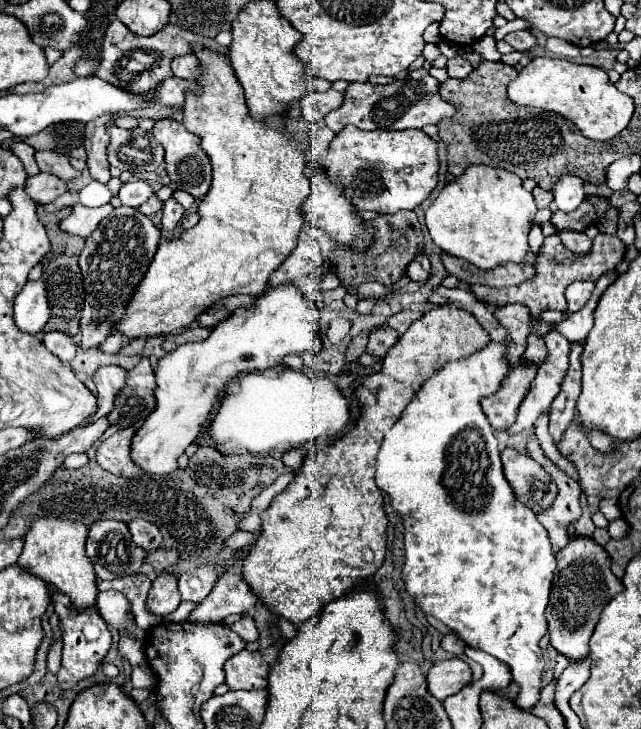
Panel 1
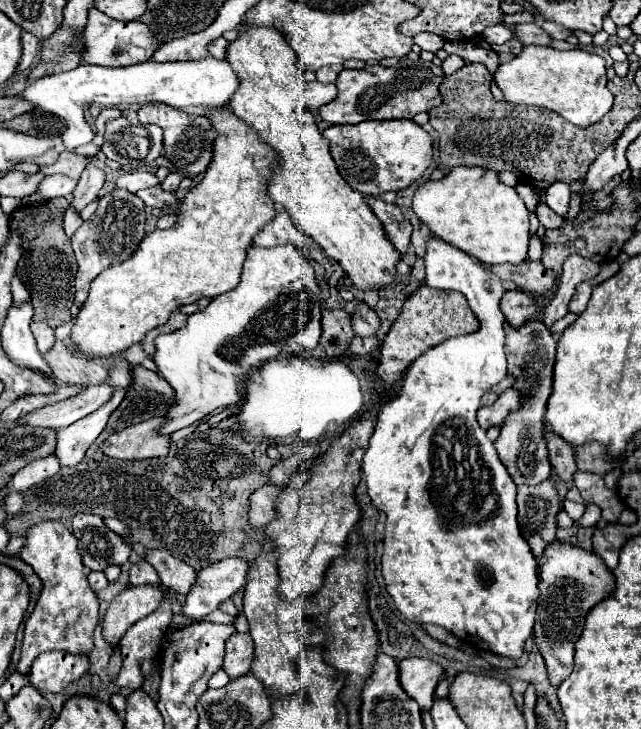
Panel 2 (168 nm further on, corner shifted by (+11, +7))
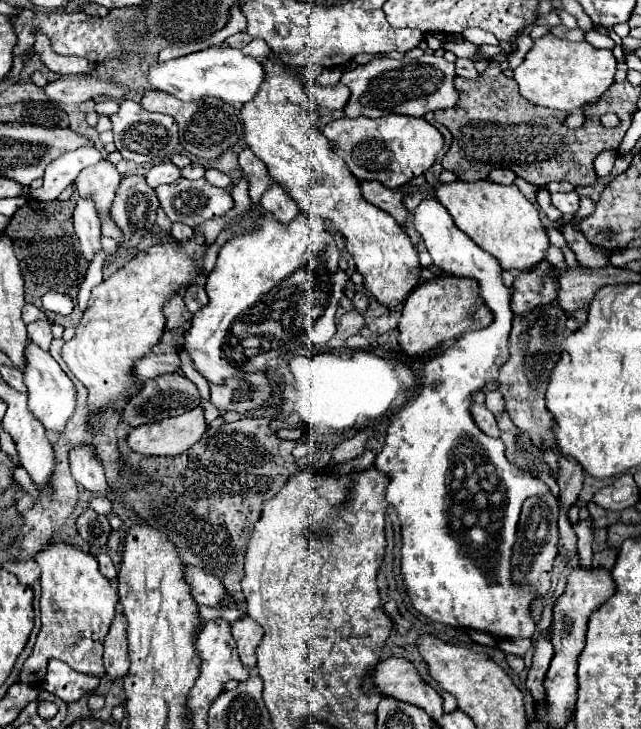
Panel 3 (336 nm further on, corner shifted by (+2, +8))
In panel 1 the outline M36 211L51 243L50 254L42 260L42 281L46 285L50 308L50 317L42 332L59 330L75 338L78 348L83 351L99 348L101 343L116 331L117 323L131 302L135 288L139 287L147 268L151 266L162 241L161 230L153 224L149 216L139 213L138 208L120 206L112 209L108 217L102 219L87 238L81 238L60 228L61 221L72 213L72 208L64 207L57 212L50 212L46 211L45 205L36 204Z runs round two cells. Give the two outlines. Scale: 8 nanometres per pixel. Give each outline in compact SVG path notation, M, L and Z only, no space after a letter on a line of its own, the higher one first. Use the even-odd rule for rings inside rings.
M36 204L38 219L45 227L50 239L50 254L42 260L42 281L46 285L46 293L50 308L50 317L42 332L48 333L53 330L61 331L75 338L78 335L79 323L84 307L84 286L82 274L78 264L79 255L84 249L86 238L78 237L75 234L67 233L60 228L61 221L72 213L72 208L64 207L57 212L46 211L45 205Z
M120 206L112 209L86 238L78 264L84 286L84 307L75 340L83 351L99 348L101 343L116 331L120 317L131 302L135 288L139 287L159 244L161 230L149 216L139 213L138 208Z

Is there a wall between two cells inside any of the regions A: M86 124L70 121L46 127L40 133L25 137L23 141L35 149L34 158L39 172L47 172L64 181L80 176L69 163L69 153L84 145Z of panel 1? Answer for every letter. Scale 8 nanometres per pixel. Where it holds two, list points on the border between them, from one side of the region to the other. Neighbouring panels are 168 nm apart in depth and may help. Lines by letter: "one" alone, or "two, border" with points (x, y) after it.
A: two, border (35, 152), (37, 150), (53, 150), (68, 157)

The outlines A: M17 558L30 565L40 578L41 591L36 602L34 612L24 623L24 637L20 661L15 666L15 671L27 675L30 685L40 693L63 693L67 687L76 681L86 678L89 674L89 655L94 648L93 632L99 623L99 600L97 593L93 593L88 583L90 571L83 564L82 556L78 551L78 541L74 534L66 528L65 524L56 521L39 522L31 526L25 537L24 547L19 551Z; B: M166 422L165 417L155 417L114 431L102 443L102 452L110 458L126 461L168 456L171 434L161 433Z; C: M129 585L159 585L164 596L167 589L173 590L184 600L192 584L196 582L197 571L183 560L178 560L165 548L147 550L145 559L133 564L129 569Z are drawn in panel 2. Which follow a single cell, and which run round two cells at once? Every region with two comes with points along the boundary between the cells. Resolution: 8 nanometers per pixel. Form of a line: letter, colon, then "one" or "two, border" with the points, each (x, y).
A: two, border (87, 658), (83, 654), (72, 654), (56, 649), (44, 651), (32, 662), (27, 675)
B: one
C: two, border (144, 561), (147, 561), (154, 568), (160, 582), (167, 588)

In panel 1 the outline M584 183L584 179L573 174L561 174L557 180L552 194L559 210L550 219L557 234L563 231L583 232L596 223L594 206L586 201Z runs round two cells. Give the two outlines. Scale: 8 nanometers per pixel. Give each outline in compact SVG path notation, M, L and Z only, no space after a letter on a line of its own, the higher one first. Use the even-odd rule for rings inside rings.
M561 174L552 190L554 202L560 211L571 213L586 200L584 183L584 179L580 179L578 175Z
M584 200L571 213L557 210L550 219L551 225L557 229L557 234L563 231L583 232L586 227L596 223L596 214L593 204Z

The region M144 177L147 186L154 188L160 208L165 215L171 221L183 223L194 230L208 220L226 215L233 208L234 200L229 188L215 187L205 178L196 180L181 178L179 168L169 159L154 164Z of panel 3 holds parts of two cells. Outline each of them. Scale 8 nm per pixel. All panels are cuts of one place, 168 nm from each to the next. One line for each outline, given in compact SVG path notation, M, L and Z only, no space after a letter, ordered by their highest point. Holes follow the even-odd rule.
M167 159L167 161L154 164L144 177L147 186L156 188L175 183L177 179L181 178L181 174L179 168Z
M179 178L175 183L154 188L154 191L157 194L160 208L171 221L183 223L194 230L208 220L226 215L229 210L232 210L234 204L229 188L215 187L205 178L196 180Z

